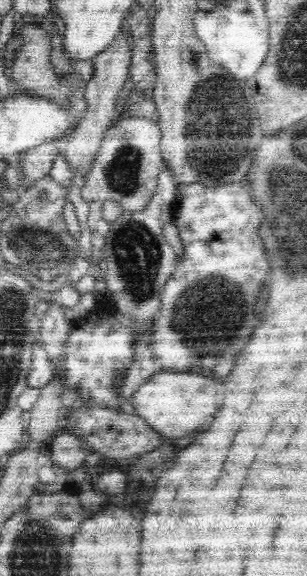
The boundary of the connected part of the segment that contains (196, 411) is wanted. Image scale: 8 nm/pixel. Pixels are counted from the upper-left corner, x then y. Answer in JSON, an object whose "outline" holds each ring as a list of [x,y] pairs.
{"outline":[[[163,370],[141,384],[130,403],[136,415],[145,419],[151,429],[165,438],[178,440],[195,430],[200,430],[199,426],[203,426],[203,422],[209,422],[207,418],[217,412],[215,396],[217,390],[209,377],[191,372]]]}

